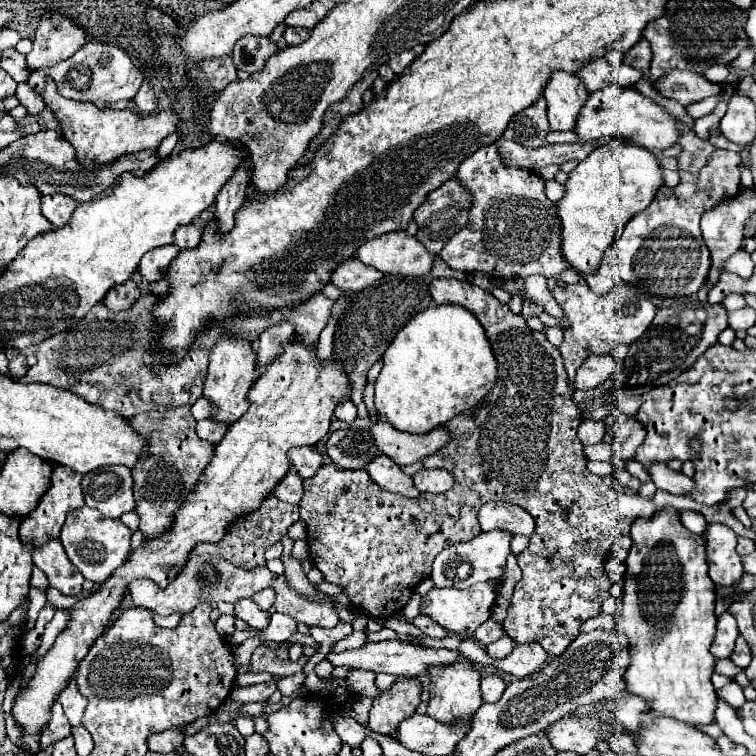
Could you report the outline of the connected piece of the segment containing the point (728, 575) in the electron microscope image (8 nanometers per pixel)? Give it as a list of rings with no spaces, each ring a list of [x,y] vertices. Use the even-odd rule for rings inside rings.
[[[709,523],[705,535],[709,577],[719,587],[731,587],[743,575],[741,557],[735,551],[737,535],[731,527],[723,523]]]

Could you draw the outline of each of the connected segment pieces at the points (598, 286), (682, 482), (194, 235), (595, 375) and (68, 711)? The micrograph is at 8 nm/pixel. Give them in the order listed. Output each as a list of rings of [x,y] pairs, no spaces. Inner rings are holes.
[[[601,263],[599,269],[591,275],[587,275],[587,285],[591,287],[593,293],[599,293],[599,295],[605,295],[611,287],[613,287],[613,279],[611,279],[611,271],[609,271],[609,265]]]
[[[663,463],[651,465],[649,473],[651,473],[653,483],[657,485],[657,489],[669,491],[673,495],[689,495],[691,489],[695,487],[695,479],[693,477],[687,477],[683,473],[677,473],[677,471],[671,471]]]
[[[183,225],[175,231],[175,245],[179,249],[193,249],[199,245],[199,239],[203,237],[203,229],[197,225]]]
[[[591,355],[577,369],[573,387],[575,389],[593,389],[593,387],[601,385],[607,377],[617,373],[619,369],[621,369],[621,365],[615,363],[611,355]]]
[[[75,679],[67,683],[67,687],[59,693],[57,701],[63,705],[63,711],[71,725],[81,725],[81,717],[87,709],[87,699],[79,693],[79,687],[75,685]]]

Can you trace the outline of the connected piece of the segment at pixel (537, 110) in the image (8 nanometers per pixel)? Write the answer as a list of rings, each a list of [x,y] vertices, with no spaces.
[[[541,97],[537,103],[531,105],[531,109],[527,107],[525,111],[517,113],[509,121],[503,137],[511,139],[523,147],[535,149],[535,147],[541,147],[545,143],[547,133],[549,133],[547,107],[545,107],[545,99]]]

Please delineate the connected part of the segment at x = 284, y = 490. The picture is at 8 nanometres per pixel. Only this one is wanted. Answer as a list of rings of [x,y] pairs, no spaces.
[[[291,469],[285,479],[273,489],[273,495],[279,497],[281,501],[287,501],[287,503],[293,503],[297,505],[303,497],[303,479],[299,477],[299,473],[295,473],[295,469]]]

